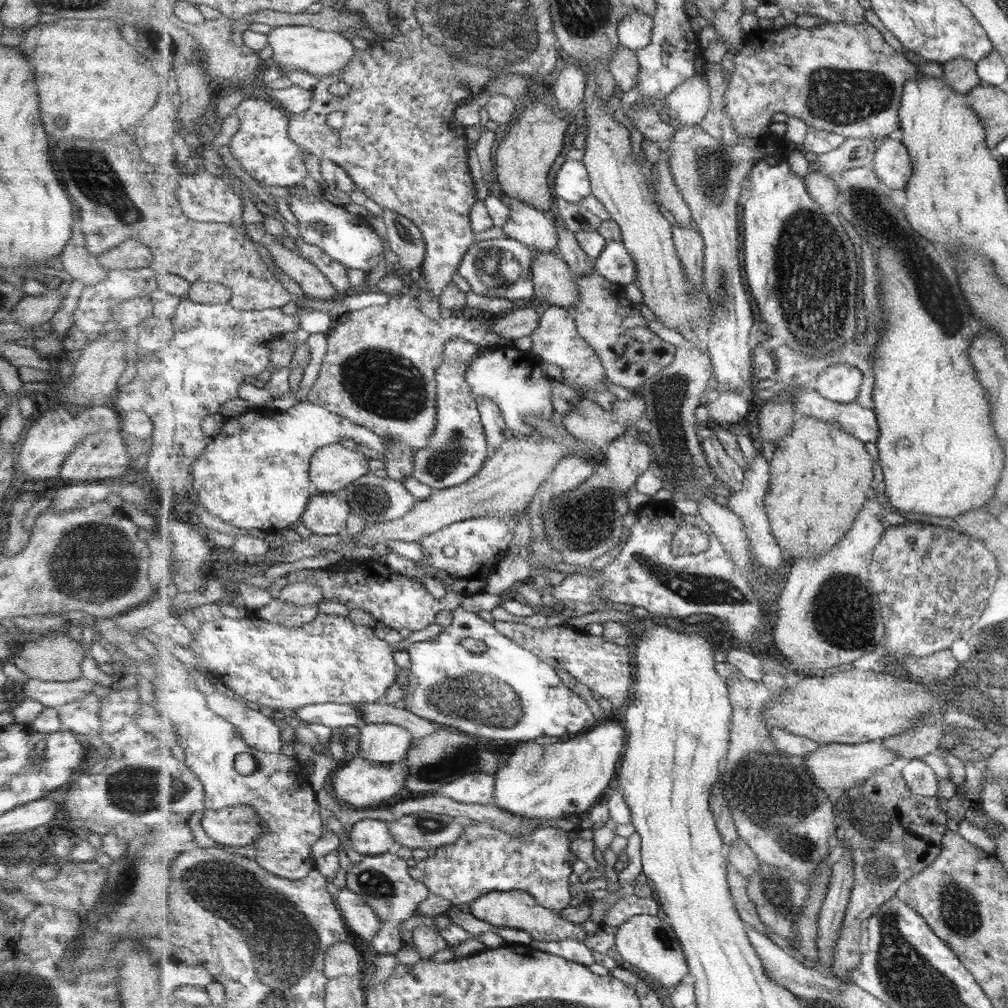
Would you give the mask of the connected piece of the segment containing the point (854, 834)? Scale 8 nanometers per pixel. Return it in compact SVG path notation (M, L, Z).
M893 765L877 769L861 786L843 792L836 807L836 816L842 818L844 830L843 844L850 846L853 851L855 882L852 888L851 900L847 907L845 922L839 930L839 942L835 948L835 962L831 966L832 973L844 982L852 982L850 972L861 965L861 938L863 938L863 922L871 918L887 901L891 900L897 891L916 874L932 865L942 851L942 842L947 829L947 815L941 813L937 797L927 797L913 794L902 770Z

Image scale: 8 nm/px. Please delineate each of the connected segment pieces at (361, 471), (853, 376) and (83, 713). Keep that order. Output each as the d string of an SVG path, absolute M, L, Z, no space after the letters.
M333 444L317 450L310 466L310 479L318 493L342 494L347 486L370 475L365 454Z
M853 362L834 364L823 371L812 384L829 400L841 404L855 403L861 392L863 371Z
M87 693L81 700L66 702L54 707L62 730L72 732L79 739L98 736L100 720L97 716L100 709L100 700L93 693Z

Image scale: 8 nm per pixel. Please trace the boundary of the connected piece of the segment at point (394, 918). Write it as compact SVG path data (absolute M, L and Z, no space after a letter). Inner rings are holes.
M397 854L364 855L358 863L348 866L348 888L360 894L383 919L381 931L373 939L372 947L377 954L397 954L406 946L400 924L407 918L415 915L421 902L427 900L431 891L420 880L414 879L407 866L407 859L400 858Z

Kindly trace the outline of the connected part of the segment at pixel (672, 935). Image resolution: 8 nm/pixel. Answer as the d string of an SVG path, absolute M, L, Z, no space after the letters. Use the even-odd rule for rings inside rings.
M640 914L631 917L625 925L617 928L616 950L636 971L644 971L657 980L658 987L663 993L679 988L681 980L690 971L688 959L669 919L661 919L659 916Z

